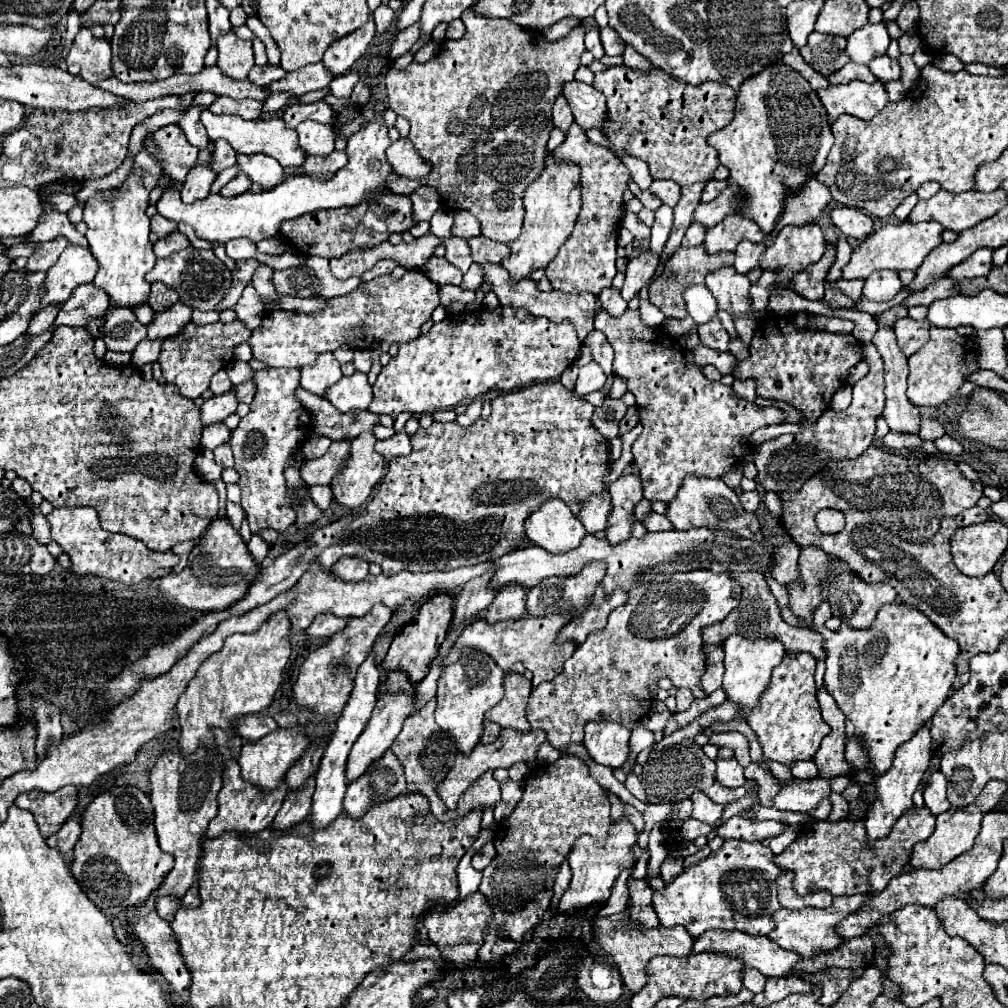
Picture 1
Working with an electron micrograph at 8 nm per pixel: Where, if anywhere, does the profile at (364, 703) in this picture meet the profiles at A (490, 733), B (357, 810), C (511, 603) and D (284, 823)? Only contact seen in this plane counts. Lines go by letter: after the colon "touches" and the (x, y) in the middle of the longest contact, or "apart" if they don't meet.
A: apart
B: touches (344, 795)
C: apart
D: touches (312, 796)

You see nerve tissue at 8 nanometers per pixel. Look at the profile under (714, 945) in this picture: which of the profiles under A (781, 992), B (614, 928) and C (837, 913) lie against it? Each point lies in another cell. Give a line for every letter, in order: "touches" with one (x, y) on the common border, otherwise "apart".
A: touches (781, 976)
B: touches (691, 944)
C: touches (782, 947)

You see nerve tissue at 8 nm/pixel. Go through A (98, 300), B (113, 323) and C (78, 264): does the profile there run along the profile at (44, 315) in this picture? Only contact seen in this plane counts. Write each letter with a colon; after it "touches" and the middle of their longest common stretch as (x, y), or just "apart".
A: touches (58, 313)
B: apart
C: touches (51, 303)

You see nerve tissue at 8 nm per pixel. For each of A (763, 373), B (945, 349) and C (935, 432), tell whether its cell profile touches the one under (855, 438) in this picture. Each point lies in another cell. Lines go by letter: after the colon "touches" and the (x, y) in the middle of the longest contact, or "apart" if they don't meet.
A: touches (818, 419)
B: apart
C: apart

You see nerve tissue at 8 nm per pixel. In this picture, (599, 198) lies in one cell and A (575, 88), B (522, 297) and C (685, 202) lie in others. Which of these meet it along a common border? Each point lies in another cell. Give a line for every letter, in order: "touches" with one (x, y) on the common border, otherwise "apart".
A: touches (579, 126)
B: touches (575, 293)
C: apart

